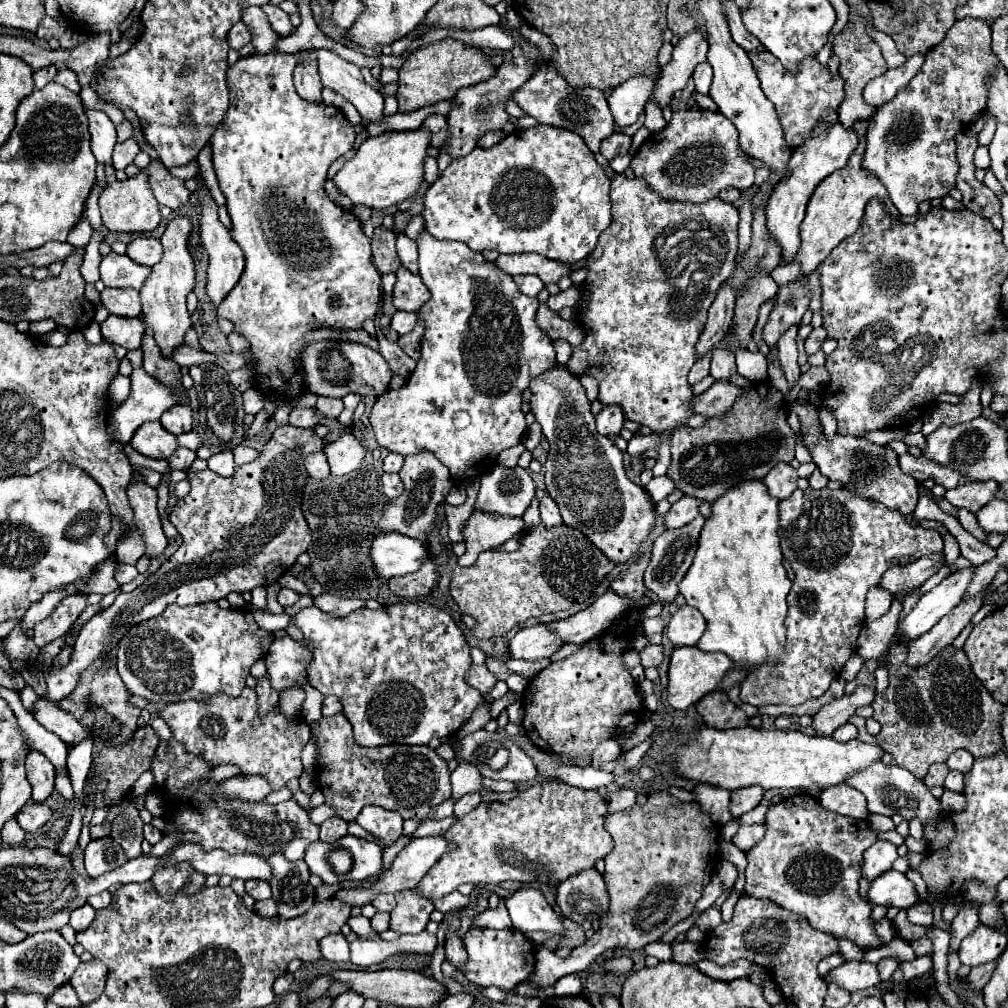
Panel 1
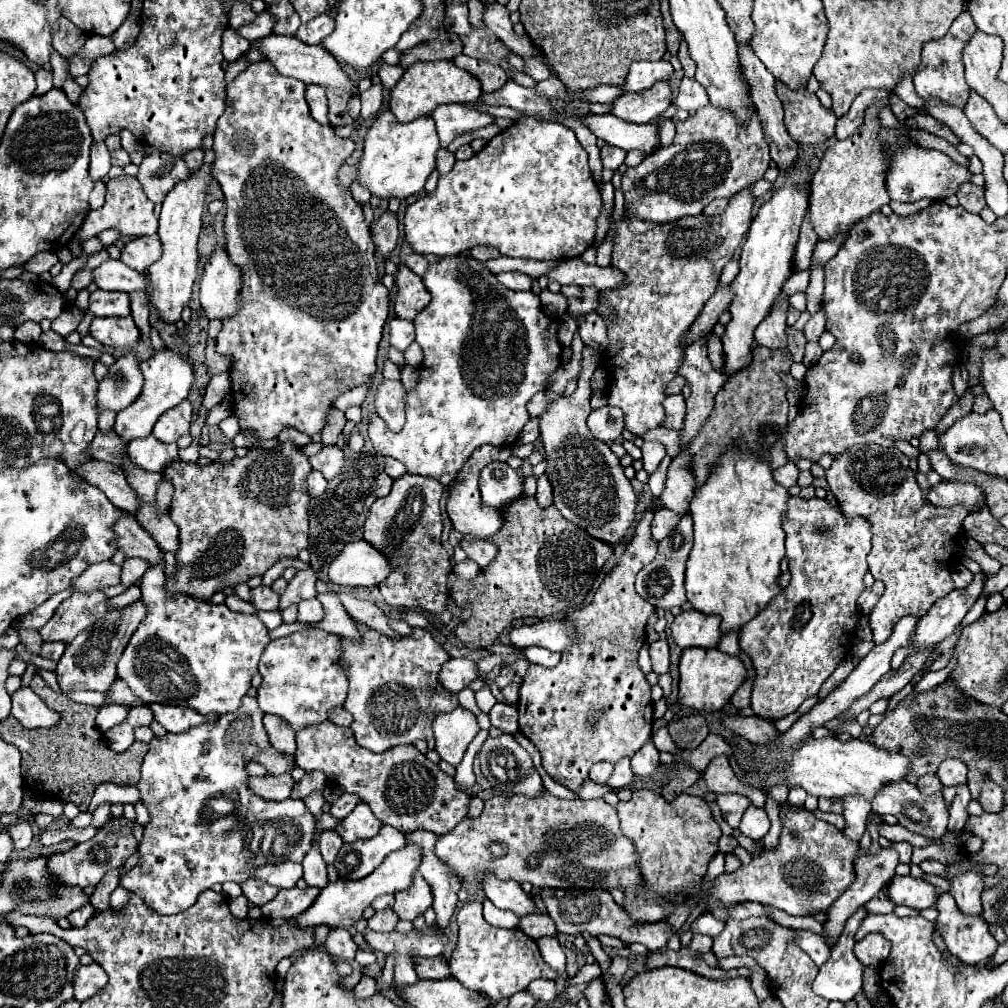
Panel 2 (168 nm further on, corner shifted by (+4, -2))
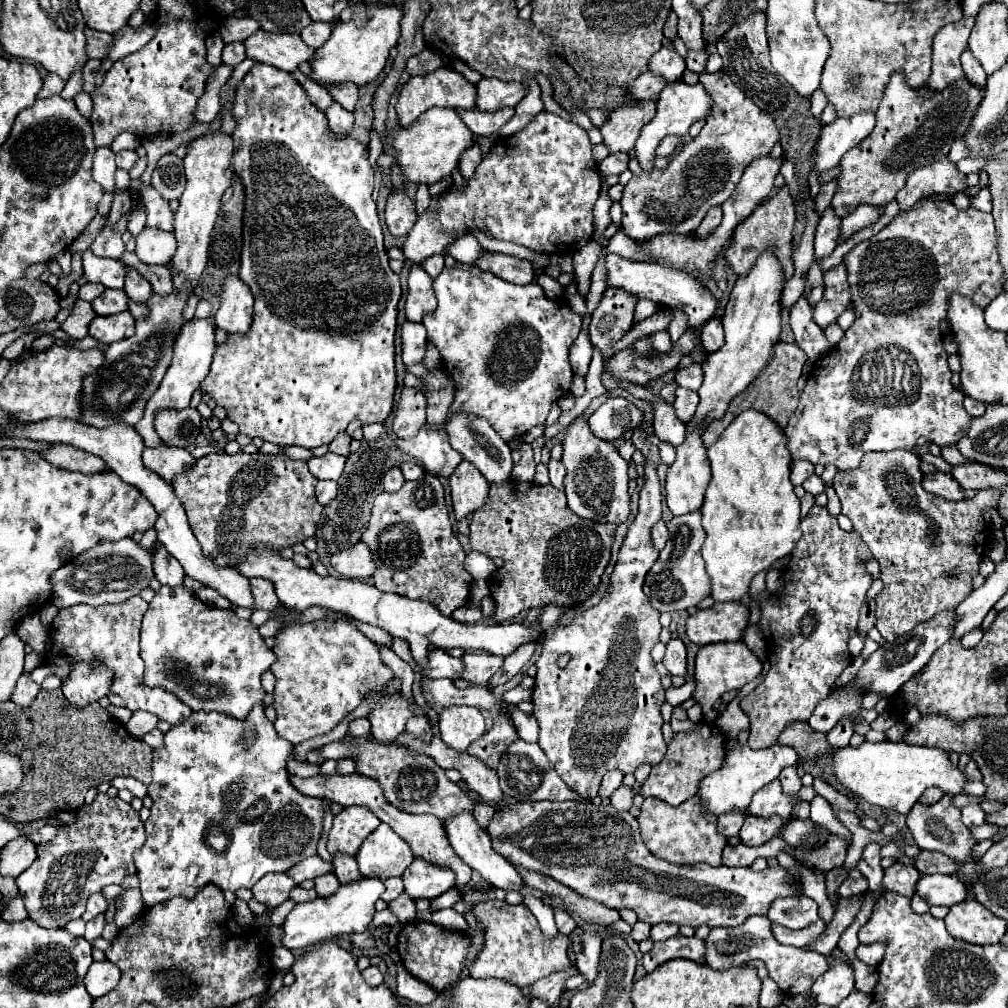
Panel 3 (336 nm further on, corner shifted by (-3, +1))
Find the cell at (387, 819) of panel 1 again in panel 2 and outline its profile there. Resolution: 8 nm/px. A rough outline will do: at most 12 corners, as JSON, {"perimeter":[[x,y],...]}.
{"perimeter":[[359,803],[337,833],[343,841],[371,839],[383,823]]}

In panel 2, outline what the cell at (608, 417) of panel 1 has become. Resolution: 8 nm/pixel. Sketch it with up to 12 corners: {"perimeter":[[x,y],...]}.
{"perimeter":[[617,407],[591,411],[591,433],[611,443],[621,437],[623,411]]}

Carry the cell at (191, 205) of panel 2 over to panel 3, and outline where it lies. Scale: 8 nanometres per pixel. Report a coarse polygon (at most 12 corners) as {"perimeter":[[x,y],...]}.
{"perimeter":[[216,132],[188,144],[174,220],[176,288],[198,284],[234,142]]}

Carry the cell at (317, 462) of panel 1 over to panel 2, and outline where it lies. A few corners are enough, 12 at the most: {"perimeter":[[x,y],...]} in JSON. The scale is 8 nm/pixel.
{"perimeter":[[311,471],[307,477],[309,495],[319,497],[325,493],[327,479]]}

